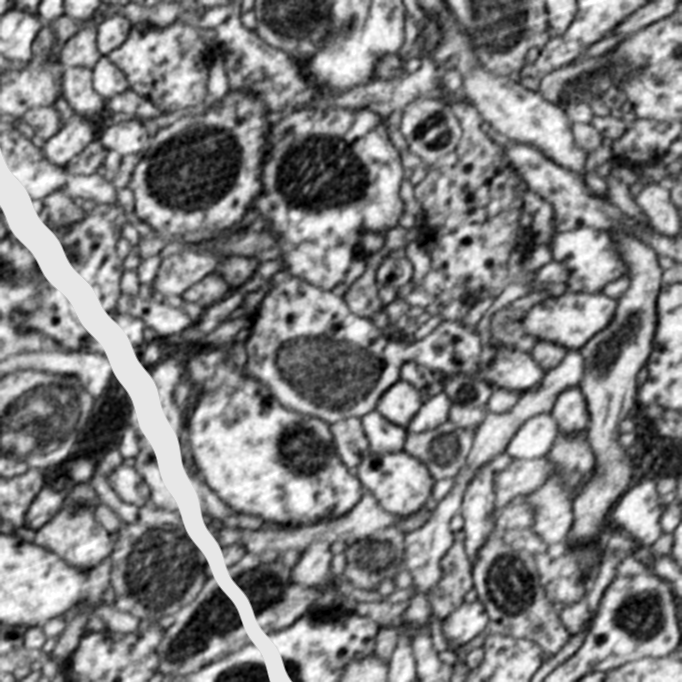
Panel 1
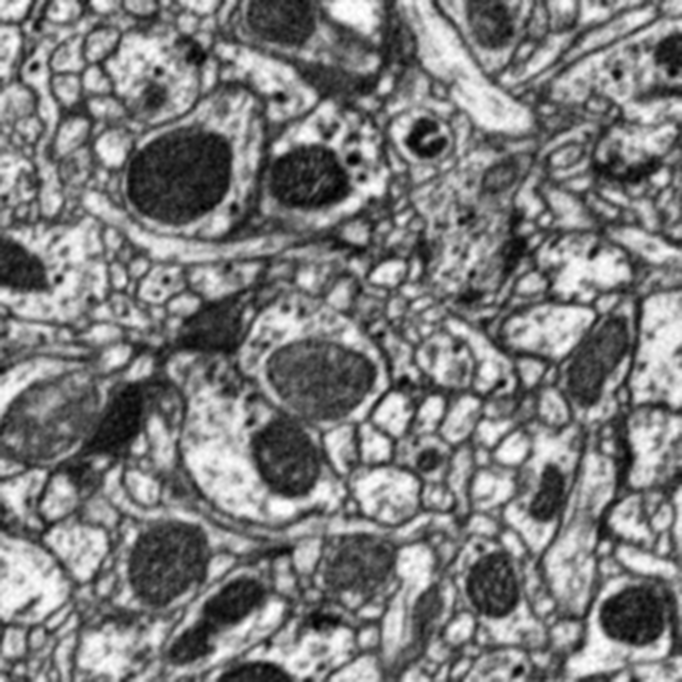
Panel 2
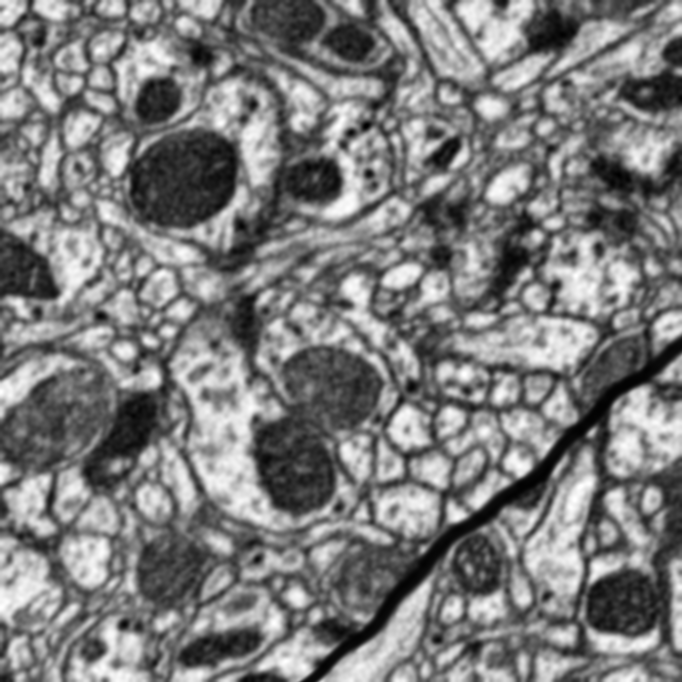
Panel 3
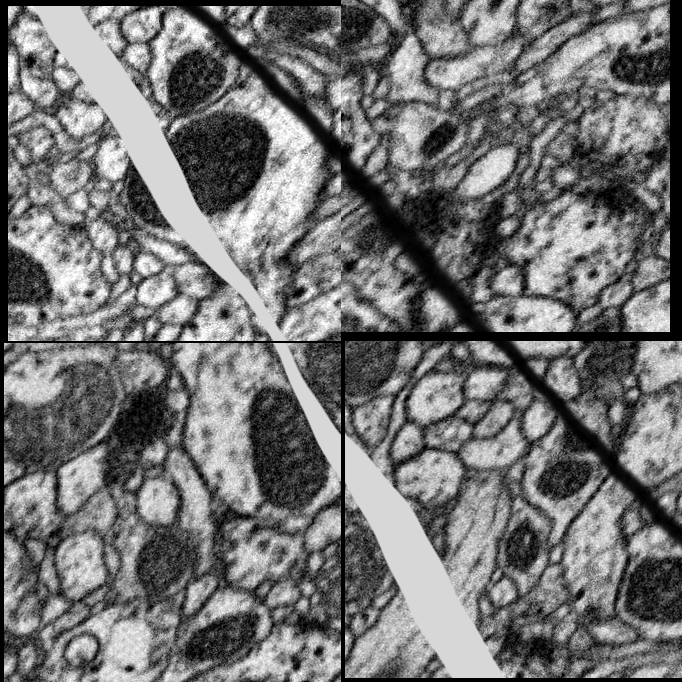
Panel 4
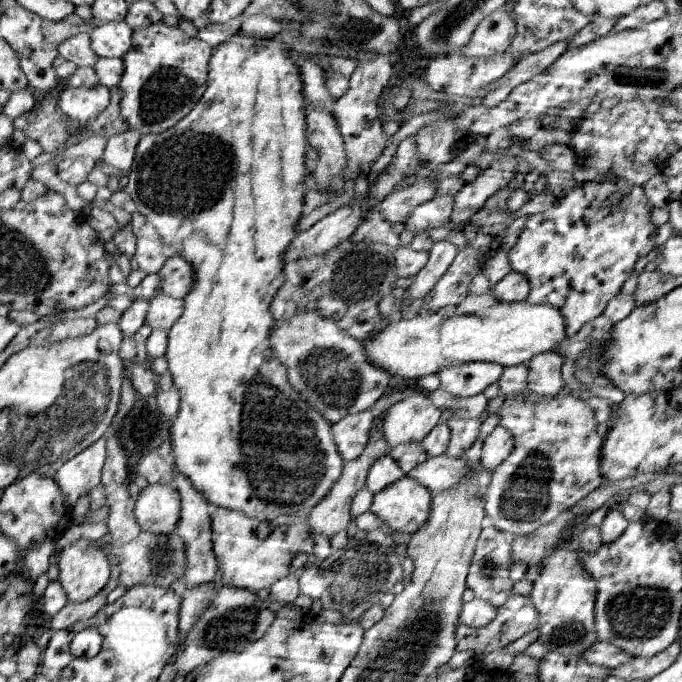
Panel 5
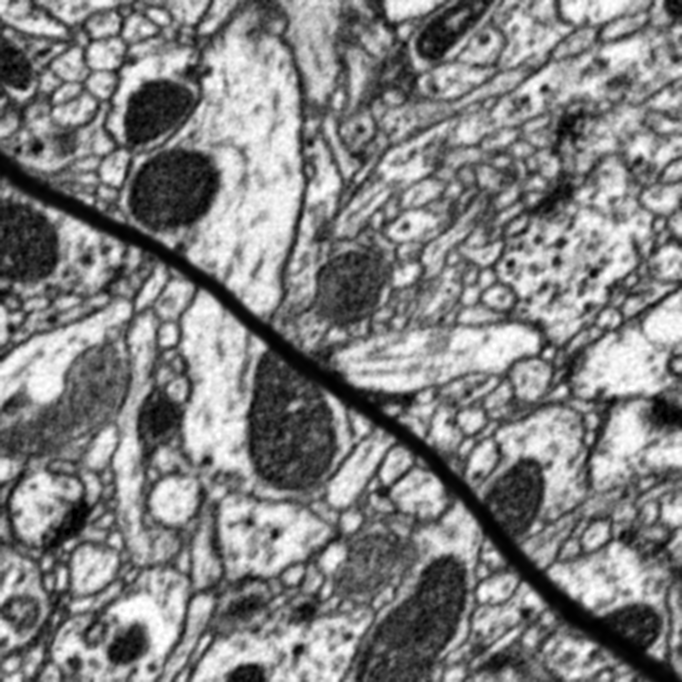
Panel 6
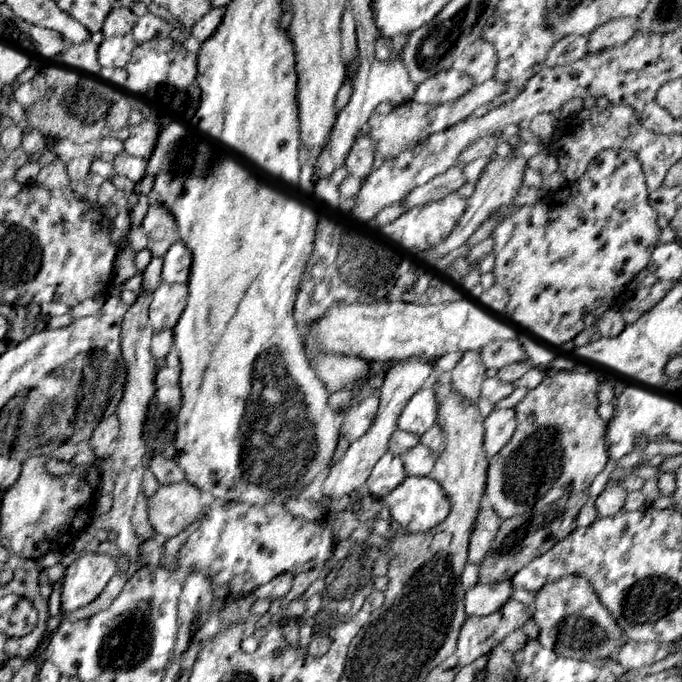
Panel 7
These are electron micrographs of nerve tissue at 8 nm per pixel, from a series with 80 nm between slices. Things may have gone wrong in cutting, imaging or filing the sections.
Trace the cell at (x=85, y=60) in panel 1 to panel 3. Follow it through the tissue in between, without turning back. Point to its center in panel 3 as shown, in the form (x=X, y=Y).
(x=71, y=58)

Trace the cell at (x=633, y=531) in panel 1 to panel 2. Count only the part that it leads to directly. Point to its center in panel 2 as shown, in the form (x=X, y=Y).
(x=626, y=519)

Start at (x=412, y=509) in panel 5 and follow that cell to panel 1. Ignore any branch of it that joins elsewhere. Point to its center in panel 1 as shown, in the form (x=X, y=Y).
(x=402, y=485)

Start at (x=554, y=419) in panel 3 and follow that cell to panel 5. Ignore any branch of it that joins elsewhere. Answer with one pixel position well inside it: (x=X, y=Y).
(x=544, y=371)

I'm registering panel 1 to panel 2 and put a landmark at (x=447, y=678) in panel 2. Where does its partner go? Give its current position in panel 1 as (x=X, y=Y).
(x=463, y=668)

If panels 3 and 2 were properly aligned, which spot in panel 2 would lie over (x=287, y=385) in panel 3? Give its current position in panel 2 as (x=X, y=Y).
(x=279, y=376)

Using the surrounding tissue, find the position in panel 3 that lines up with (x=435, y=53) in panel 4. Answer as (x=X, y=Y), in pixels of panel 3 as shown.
(x=446, y=70)

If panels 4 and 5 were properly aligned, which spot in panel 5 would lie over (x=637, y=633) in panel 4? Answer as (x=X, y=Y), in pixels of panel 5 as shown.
(x=614, y=654)

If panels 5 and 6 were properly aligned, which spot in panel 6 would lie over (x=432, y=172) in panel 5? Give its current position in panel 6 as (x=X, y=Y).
(x=424, y=182)

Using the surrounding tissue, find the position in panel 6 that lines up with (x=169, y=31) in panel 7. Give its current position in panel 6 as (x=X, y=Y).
(x=166, y=31)

